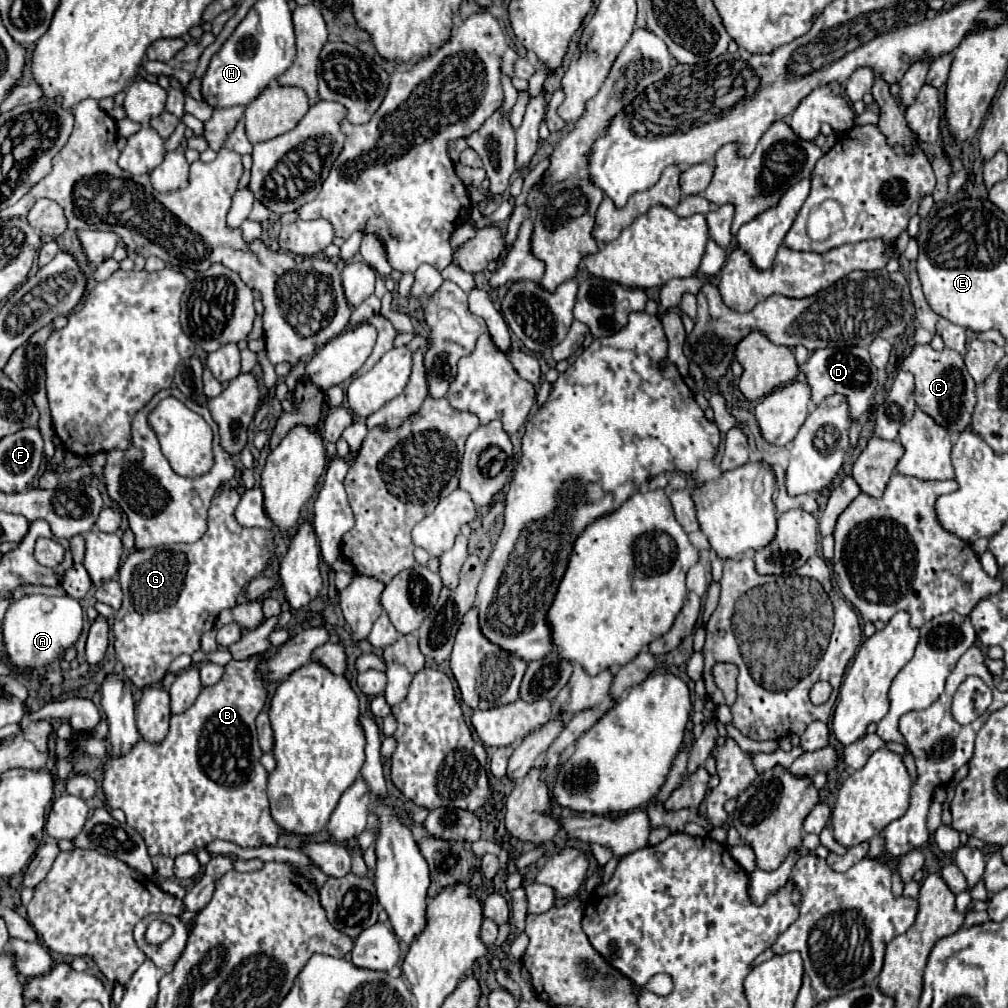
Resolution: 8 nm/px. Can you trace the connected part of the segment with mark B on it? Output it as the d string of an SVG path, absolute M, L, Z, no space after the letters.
M261 657L229 661L217 685L205 687L187 711L171 717L169 733L159 745L139 739L131 753L121 755L119 759L105 757L103 791L107 805L121 809L127 815L127 823L143 835L151 855L159 853L165 857L177 857L181 853L203 849L203 845L211 843L213 839L231 841L239 847L277 845L279 827L269 813L265 793L267 771L259 763L263 751L259 749L255 731L255 717L261 713L267 701L265 683L257 673L259 661Z

